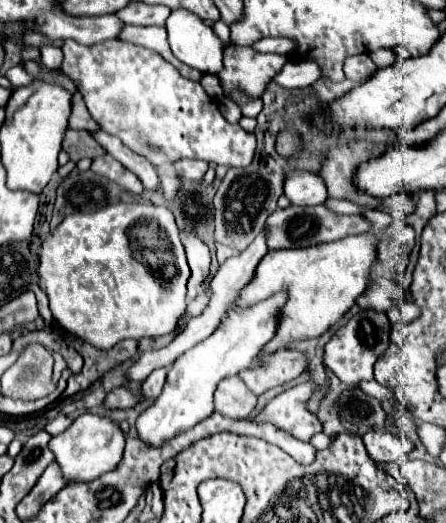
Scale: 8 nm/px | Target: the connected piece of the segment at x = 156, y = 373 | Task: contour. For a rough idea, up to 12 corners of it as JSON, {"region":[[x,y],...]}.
{"region":[[153,370],[143,382],[147,400],[155,400],[165,384],[167,370]]}

